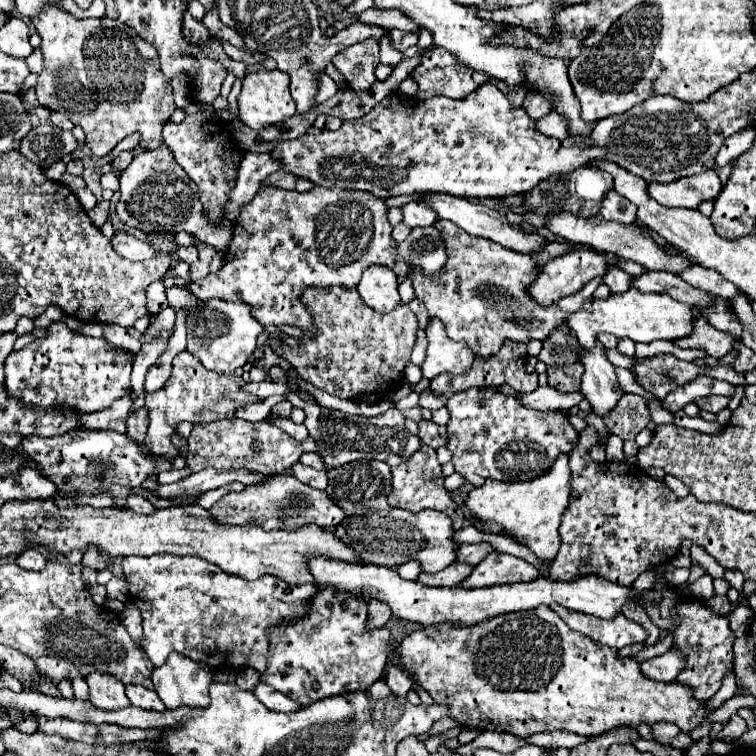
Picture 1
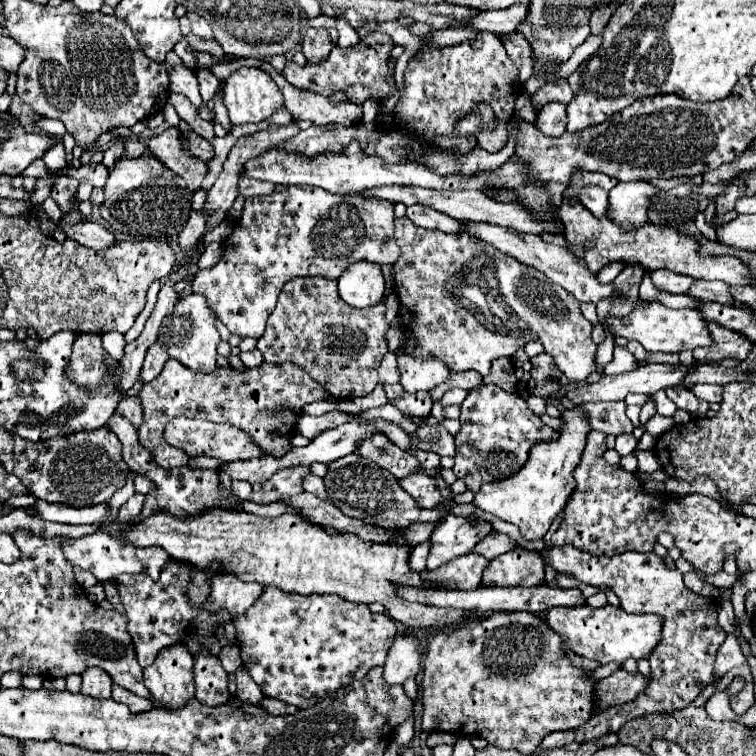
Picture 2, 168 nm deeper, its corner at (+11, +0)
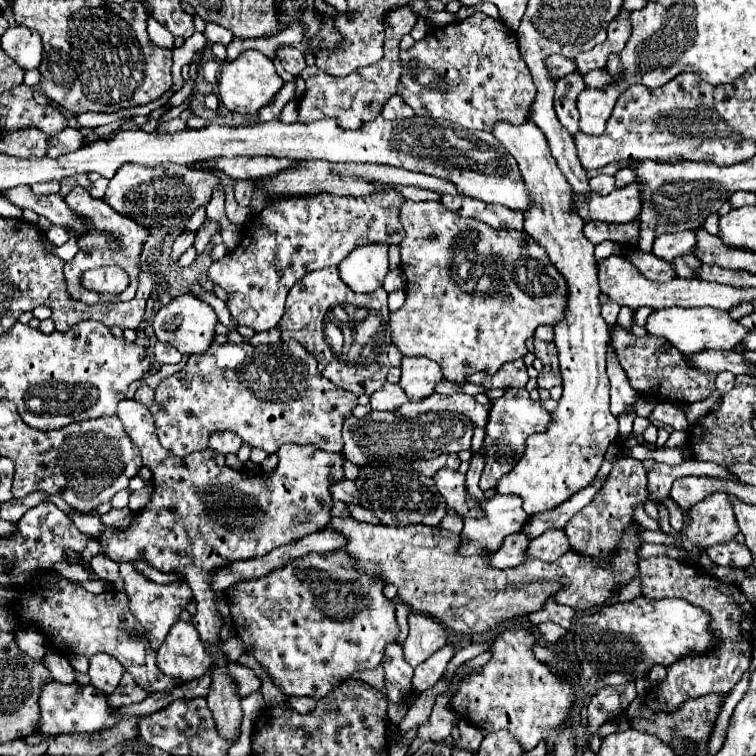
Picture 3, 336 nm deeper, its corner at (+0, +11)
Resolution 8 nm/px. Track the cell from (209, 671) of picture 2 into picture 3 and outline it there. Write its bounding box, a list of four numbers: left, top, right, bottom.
[101,399,345,743]

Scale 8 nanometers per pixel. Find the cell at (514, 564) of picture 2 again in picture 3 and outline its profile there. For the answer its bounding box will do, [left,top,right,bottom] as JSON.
[527,529,571,561]

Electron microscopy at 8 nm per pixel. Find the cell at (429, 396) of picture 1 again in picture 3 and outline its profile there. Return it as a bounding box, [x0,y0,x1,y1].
[369,383,407,411]

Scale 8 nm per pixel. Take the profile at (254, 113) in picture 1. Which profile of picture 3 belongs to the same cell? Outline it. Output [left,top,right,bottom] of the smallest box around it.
[219,51,283,117]

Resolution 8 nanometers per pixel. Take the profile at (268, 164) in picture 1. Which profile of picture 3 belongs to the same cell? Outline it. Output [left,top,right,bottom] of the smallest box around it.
[171,233,195,261]

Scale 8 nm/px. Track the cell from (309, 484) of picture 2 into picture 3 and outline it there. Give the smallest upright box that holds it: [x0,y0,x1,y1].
[331,479,359,505]

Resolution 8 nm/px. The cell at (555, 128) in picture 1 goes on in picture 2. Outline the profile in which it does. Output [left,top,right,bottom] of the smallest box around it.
[536,102,566,136]

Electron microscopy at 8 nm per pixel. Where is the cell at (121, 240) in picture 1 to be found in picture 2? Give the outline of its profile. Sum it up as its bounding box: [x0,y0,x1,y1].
[64,222,116,250]

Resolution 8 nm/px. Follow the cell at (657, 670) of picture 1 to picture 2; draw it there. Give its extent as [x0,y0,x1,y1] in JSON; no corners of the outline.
[596,668,650,710]

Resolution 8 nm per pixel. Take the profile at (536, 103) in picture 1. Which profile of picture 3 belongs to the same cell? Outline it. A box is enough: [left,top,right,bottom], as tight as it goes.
[583,69,613,89]

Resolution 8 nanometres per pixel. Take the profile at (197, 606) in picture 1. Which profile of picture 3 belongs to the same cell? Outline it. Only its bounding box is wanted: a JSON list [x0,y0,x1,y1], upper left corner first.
[121,563,191,651]

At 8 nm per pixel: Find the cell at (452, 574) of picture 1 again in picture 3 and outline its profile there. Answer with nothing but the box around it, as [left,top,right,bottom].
[491,533,531,569]

